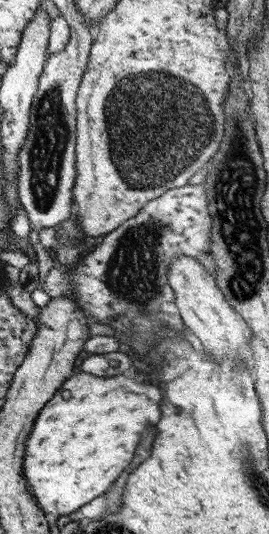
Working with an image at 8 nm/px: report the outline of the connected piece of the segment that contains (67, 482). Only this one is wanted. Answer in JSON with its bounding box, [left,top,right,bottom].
[23,371,161,515]

